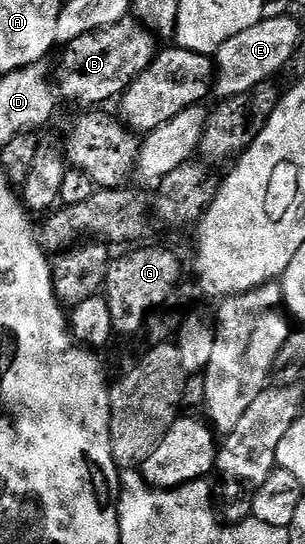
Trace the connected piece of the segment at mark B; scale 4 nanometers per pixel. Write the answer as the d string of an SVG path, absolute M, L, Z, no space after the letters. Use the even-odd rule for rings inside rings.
M127 17L111 27L92 31L65 44L62 60L52 71L52 83L57 98L79 103L82 109L106 105L109 99L117 100L123 90L154 60L160 44L154 32L147 31L137 19Z

